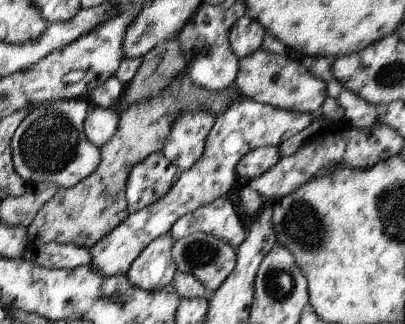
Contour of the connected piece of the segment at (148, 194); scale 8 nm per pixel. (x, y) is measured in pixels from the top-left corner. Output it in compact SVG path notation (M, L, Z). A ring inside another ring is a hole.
M162 151L137 162L129 172L128 210L138 212L164 197L181 177L178 167Z

